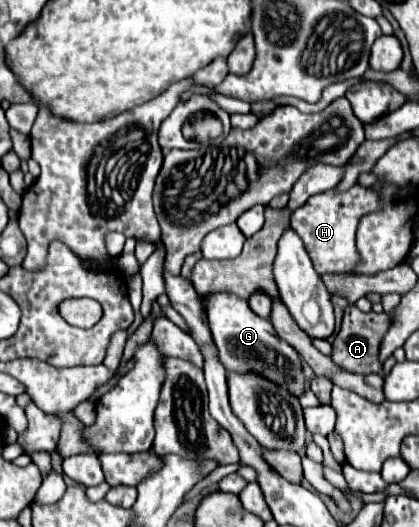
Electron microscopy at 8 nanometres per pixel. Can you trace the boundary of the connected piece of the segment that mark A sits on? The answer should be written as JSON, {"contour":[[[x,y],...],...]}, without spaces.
{"contour":[[[350,306],[346,308],[344,312],[344,320],[342,320],[342,328],[340,332],[336,334],[334,338],[334,344],[332,344],[332,360],[346,368],[346,370],[352,370],[356,374],[380,374],[382,372],[382,364],[378,360],[378,354],[380,354],[380,344],[382,344],[382,338],[386,334],[386,330],[392,326],[392,316],[382,312],[382,314],[376,314],[376,312],[360,312],[356,306]]]}

